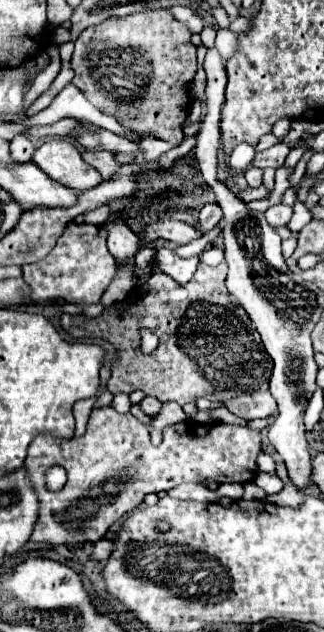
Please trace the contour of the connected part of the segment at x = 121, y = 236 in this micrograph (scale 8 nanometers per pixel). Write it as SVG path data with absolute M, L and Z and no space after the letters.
M112 225L108 231L108 251L124 261L126 257L134 255L138 249L138 237L126 225Z

